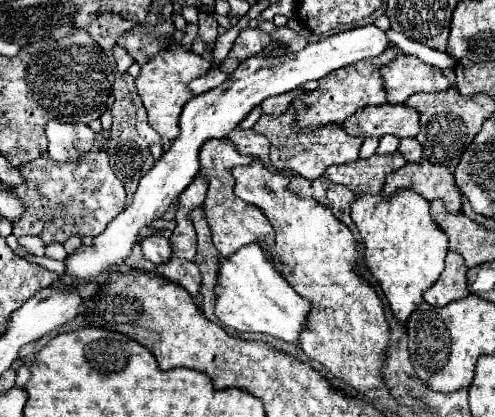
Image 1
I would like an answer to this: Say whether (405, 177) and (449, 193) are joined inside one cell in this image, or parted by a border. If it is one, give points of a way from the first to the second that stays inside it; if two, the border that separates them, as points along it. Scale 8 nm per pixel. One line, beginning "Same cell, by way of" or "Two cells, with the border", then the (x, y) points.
Same cell, by way of (415, 169), (435, 195)

